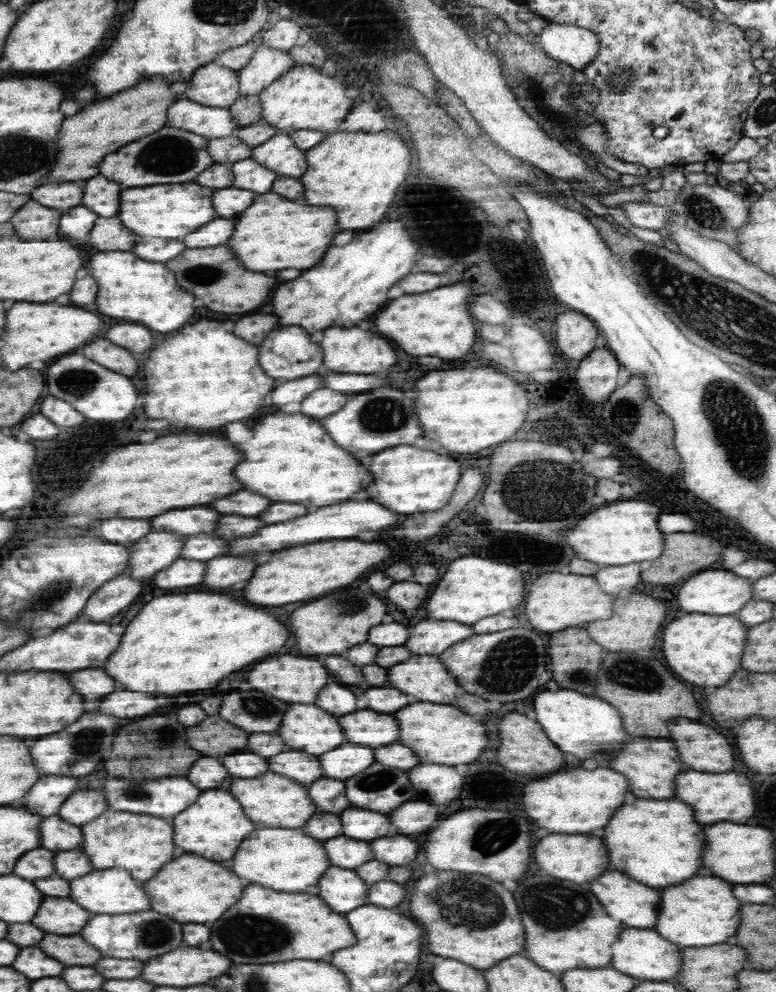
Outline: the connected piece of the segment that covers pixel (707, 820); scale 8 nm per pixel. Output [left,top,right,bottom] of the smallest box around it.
[676,772,756,824]

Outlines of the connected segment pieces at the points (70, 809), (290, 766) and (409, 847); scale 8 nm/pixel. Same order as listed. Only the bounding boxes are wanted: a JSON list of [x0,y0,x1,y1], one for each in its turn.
[[60,789,109,826],[267,752,324,784],[370,834,420,867]]

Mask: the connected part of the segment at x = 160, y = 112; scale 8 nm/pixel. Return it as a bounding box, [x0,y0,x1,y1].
[47,76,178,182]

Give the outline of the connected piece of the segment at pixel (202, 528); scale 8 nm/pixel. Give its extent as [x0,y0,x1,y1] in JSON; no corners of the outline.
[152,508,222,536]

